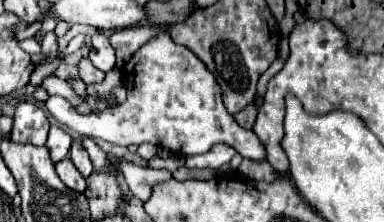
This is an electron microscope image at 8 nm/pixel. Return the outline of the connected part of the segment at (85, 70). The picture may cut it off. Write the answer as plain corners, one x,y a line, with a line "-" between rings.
82,59
80,65
78,65
78,71
80,71
80,79
90,85
90,83
100,83
104,79
104,73
98,71
88,59

